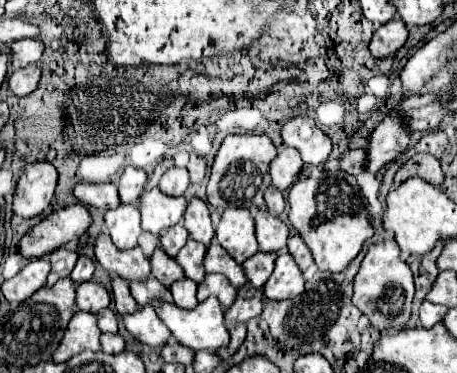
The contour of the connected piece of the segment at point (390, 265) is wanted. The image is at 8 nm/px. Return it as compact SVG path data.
M385 238L373 246L369 246L359 274L353 282L353 304L369 318L369 322L379 330L403 328L411 316L413 302L413 272L399 258L399 246L393 238Z

